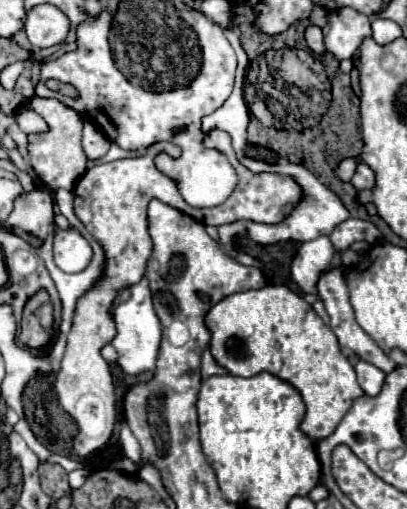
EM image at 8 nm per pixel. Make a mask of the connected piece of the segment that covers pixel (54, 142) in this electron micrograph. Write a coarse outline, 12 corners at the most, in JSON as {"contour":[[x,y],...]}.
{"contour":[[58,100],[30,106],[50,122],[28,136],[32,168],[52,190],[86,172],[82,118]]}

